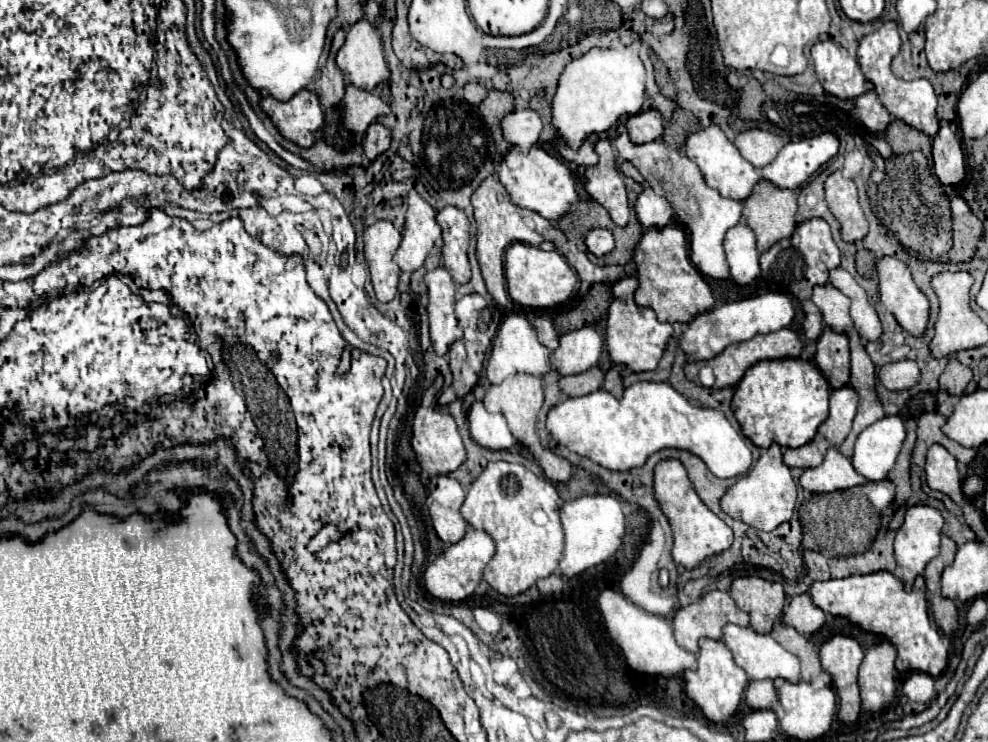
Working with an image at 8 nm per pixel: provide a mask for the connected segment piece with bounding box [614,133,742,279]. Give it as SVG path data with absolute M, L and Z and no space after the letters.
M622 133L614 145L618 149L618 155L622 159L630 161L642 173L642 177L650 183L650 187L658 195L664 195L670 201L678 219L682 223L686 223L688 239L690 239L690 259L696 265L696 269L702 275L708 275L712 279L726 279L730 275L730 269L728 269L728 261L724 257L722 239L724 239L724 233L740 221L742 203L720 197L720 193L716 193L716 189L710 189L706 185L706 181L694 161L690 161L680 151L666 147L660 141L634 145L630 141L628 133Z

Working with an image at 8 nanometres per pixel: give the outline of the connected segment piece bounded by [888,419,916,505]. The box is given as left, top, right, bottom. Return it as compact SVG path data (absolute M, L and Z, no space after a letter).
M908 419L906 421L906 439L904 439L904 445L900 449L900 455L896 459L894 469L888 473L890 481L894 481L896 489L898 489L896 505L902 505L908 499L908 495L910 495L910 459L912 459L914 441L916 441L916 423L914 423L914 419Z

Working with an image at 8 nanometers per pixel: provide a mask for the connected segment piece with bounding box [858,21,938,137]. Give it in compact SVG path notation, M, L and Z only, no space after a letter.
M886 21L880 29L876 29L874 33L866 35L860 45L858 45L858 65L866 77L866 81L870 81L874 85L874 91L878 93L882 105L888 109L888 113L900 121L904 121L906 125L926 133L926 135L936 135L938 133L938 119L936 119L936 95L934 89L930 85L930 81L926 79L916 79L916 81L904 81L904 79L896 79L894 73L890 71L890 61L892 57L900 51L902 47L902 39L898 35L896 23L894 21Z

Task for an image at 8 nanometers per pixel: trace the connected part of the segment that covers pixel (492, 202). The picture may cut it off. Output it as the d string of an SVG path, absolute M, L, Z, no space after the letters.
M488 177L482 181L482 185L476 189L476 193L472 195L472 207L474 207L474 219L476 219L476 225L478 225L478 231L476 231L476 255L478 255L478 263L480 263L480 269L482 269L482 277L486 281L486 287L488 287L488 293L494 297L494 301L500 305L500 307L506 307L510 309L514 303L510 297L506 297L506 285L504 285L504 251L508 249L508 245L512 245L514 241L522 241L522 243L528 243L528 245L540 245L544 241L550 241L554 243L554 247L566 257L566 261L576 269L580 281L590 281L590 277L598 277L598 267L592 265L586 257L586 253L578 251L578 247L568 241L564 237L564 233L560 229L556 229L550 221L546 221L544 217L540 217L538 213L534 211L528 211L528 209L522 209L522 207L516 207L510 203L510 199L504 195L502 201L498 201L498 195L504 193L502 191L502 183L496 179L496 177Z

